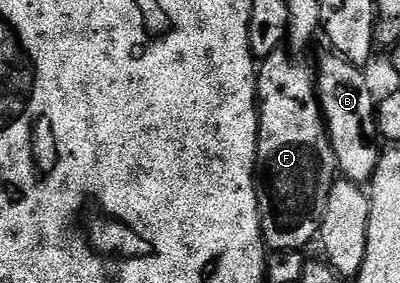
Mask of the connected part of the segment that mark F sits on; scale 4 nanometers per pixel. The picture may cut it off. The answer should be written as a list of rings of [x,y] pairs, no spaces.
[[[282,51],[264,58],[257,71],[257,202],[261,233],[265,237],[266,246],[273,251],[301,251],[312,237],[314,240],[318,236],[321,219],[315,214],[327,203],[329,188],[333,186],[338,172],[335,151],[329,142],[329,132],[325,130],[325,117],[317,102],[315,73],[303,62],[305,61],[294,59],[288,52]]]

